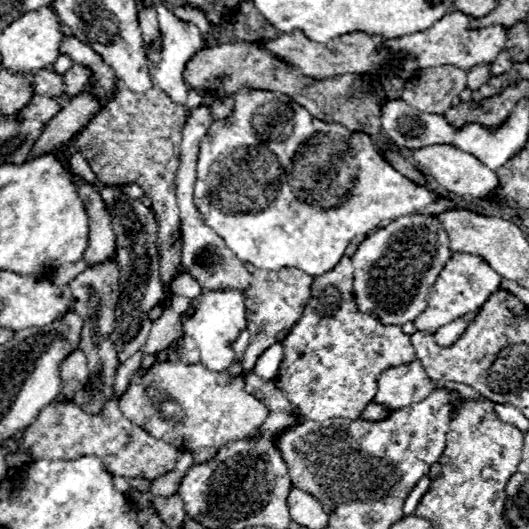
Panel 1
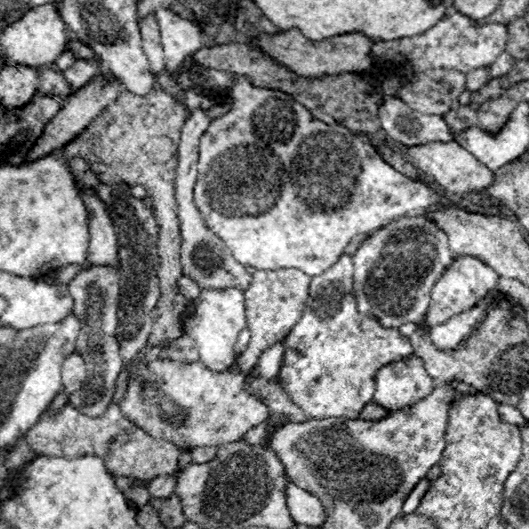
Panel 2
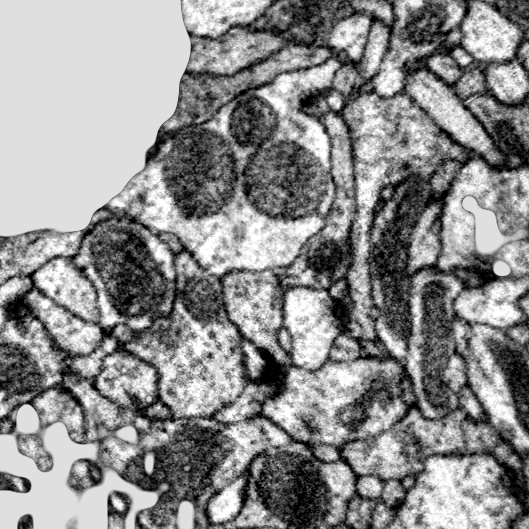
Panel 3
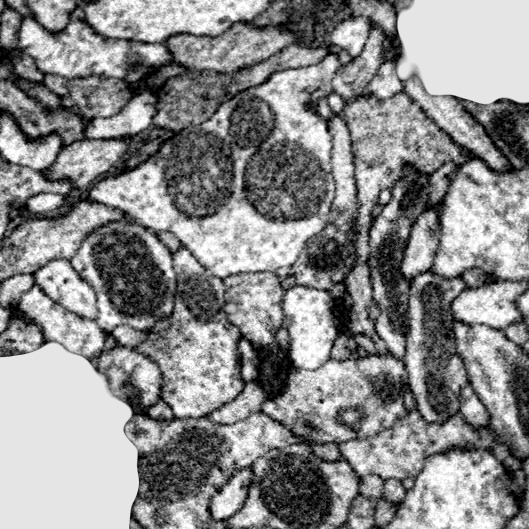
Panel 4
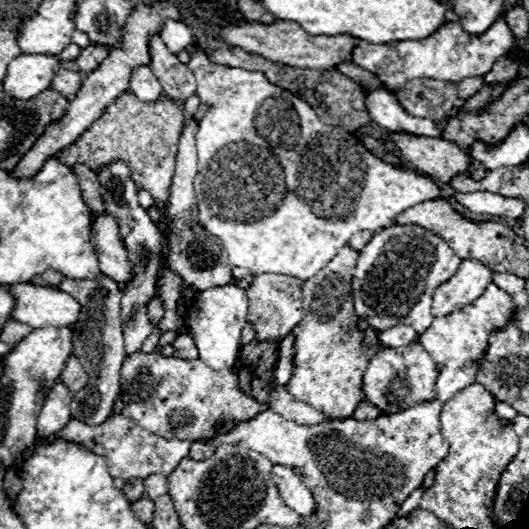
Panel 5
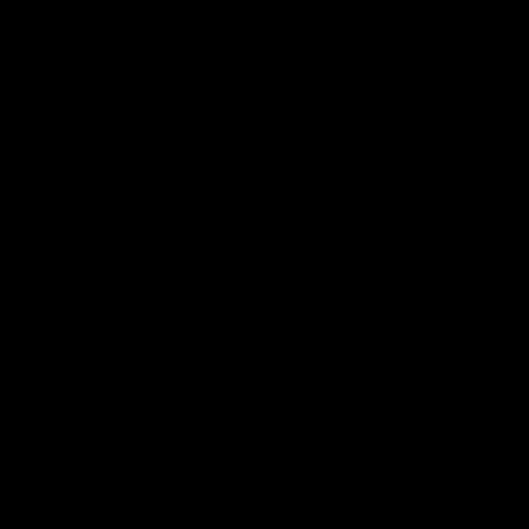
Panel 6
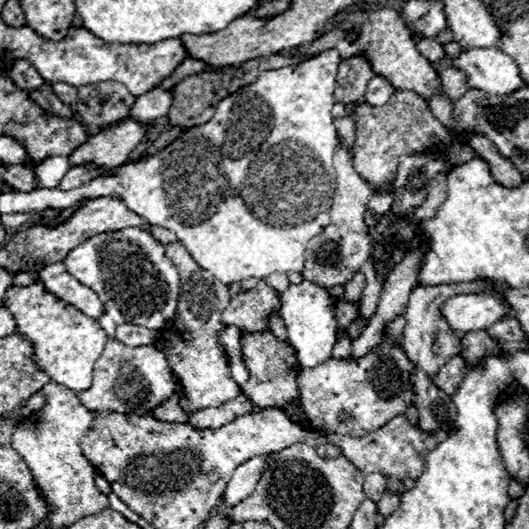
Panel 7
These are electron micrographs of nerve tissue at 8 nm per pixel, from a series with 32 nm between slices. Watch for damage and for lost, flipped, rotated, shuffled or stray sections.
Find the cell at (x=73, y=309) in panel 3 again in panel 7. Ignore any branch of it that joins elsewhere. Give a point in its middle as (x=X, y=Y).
(x=57, y=281)

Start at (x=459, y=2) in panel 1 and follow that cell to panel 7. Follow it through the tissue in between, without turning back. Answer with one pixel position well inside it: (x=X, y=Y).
(x=47, y=2)

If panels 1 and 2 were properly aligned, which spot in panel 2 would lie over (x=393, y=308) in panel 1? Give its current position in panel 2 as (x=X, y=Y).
(x=393, y=308)

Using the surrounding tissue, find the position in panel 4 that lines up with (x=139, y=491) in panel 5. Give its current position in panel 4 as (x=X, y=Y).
(x=389, y=491)

